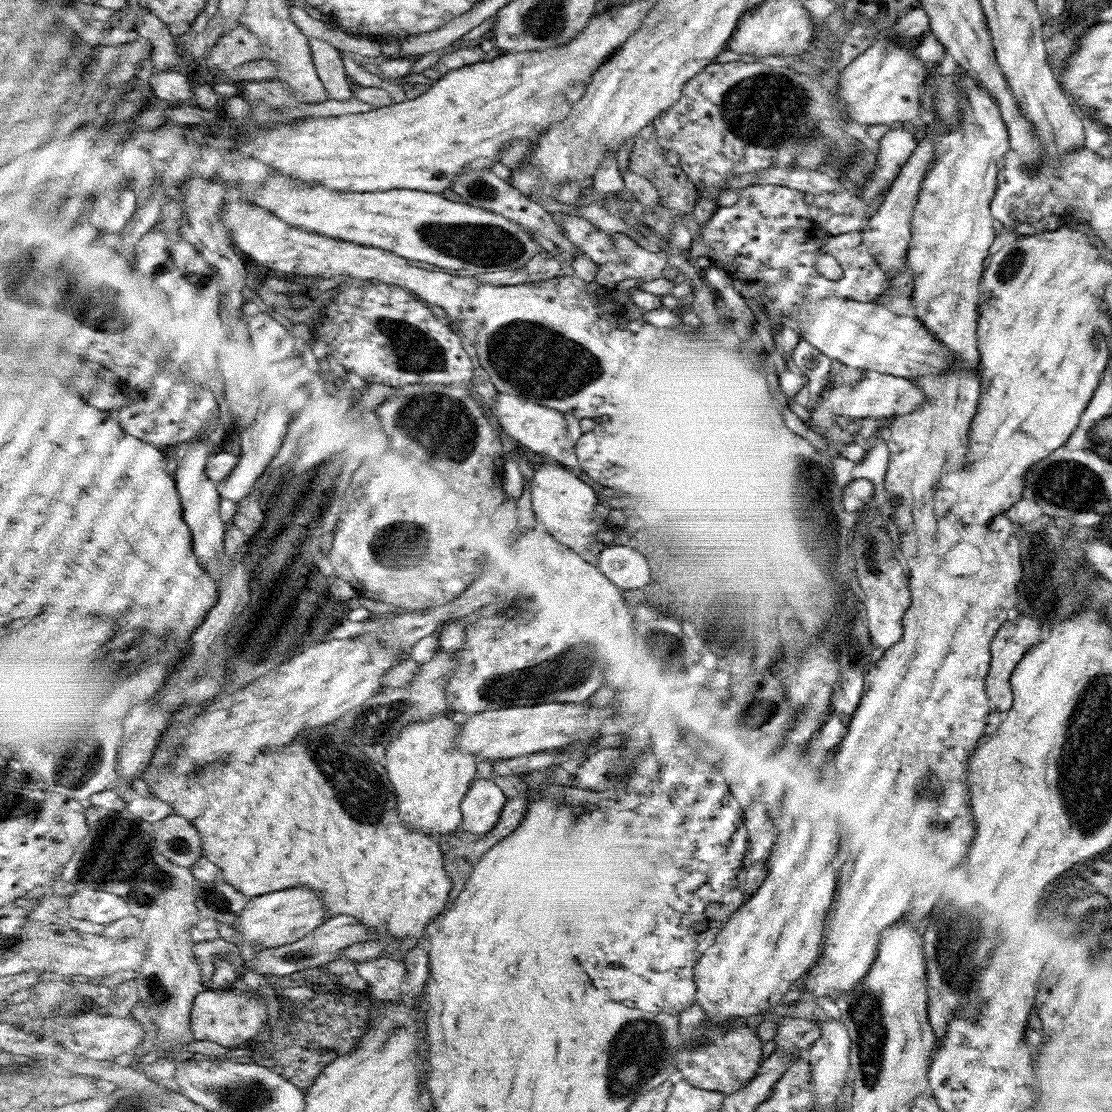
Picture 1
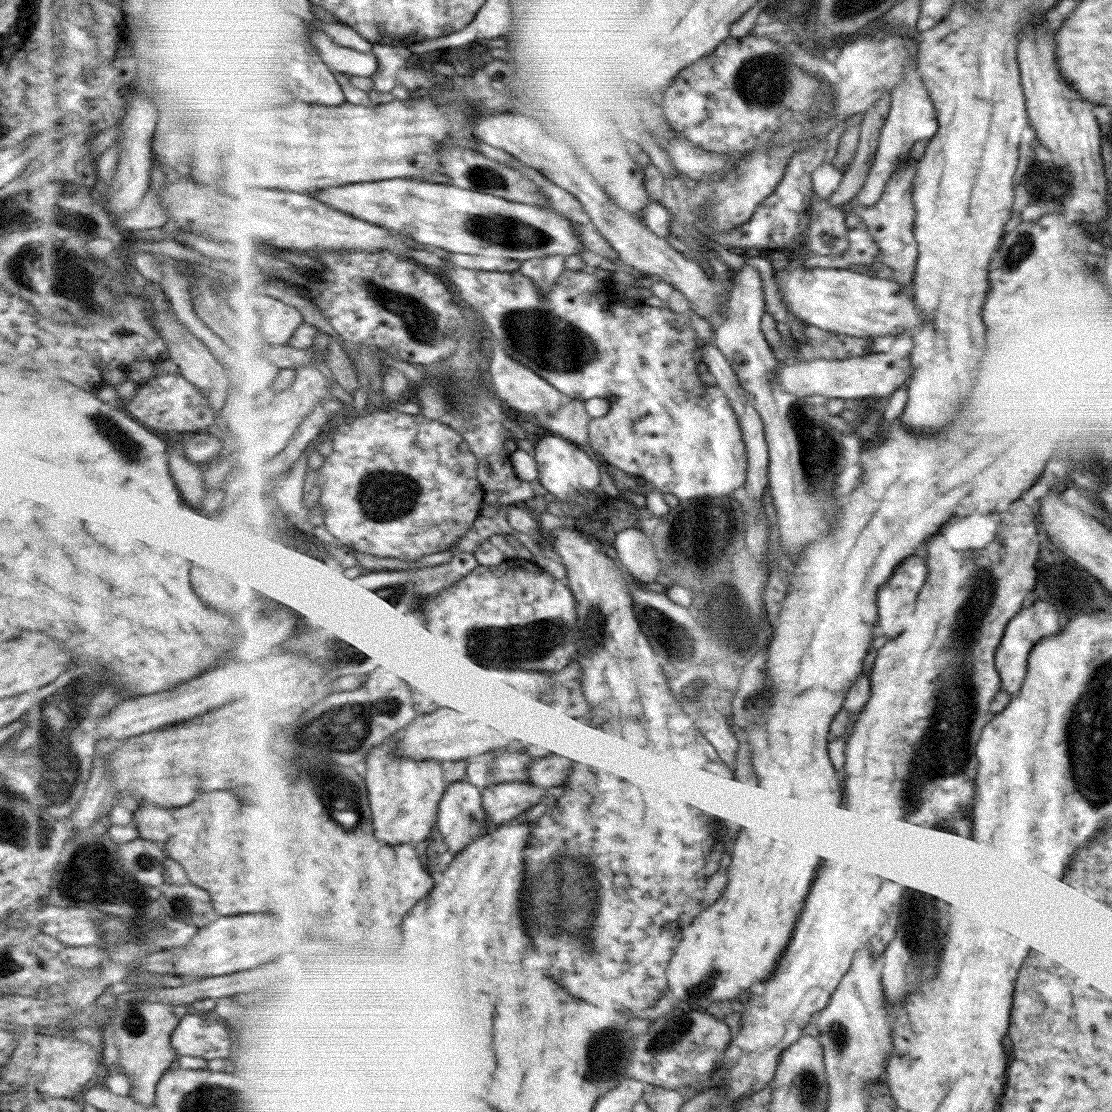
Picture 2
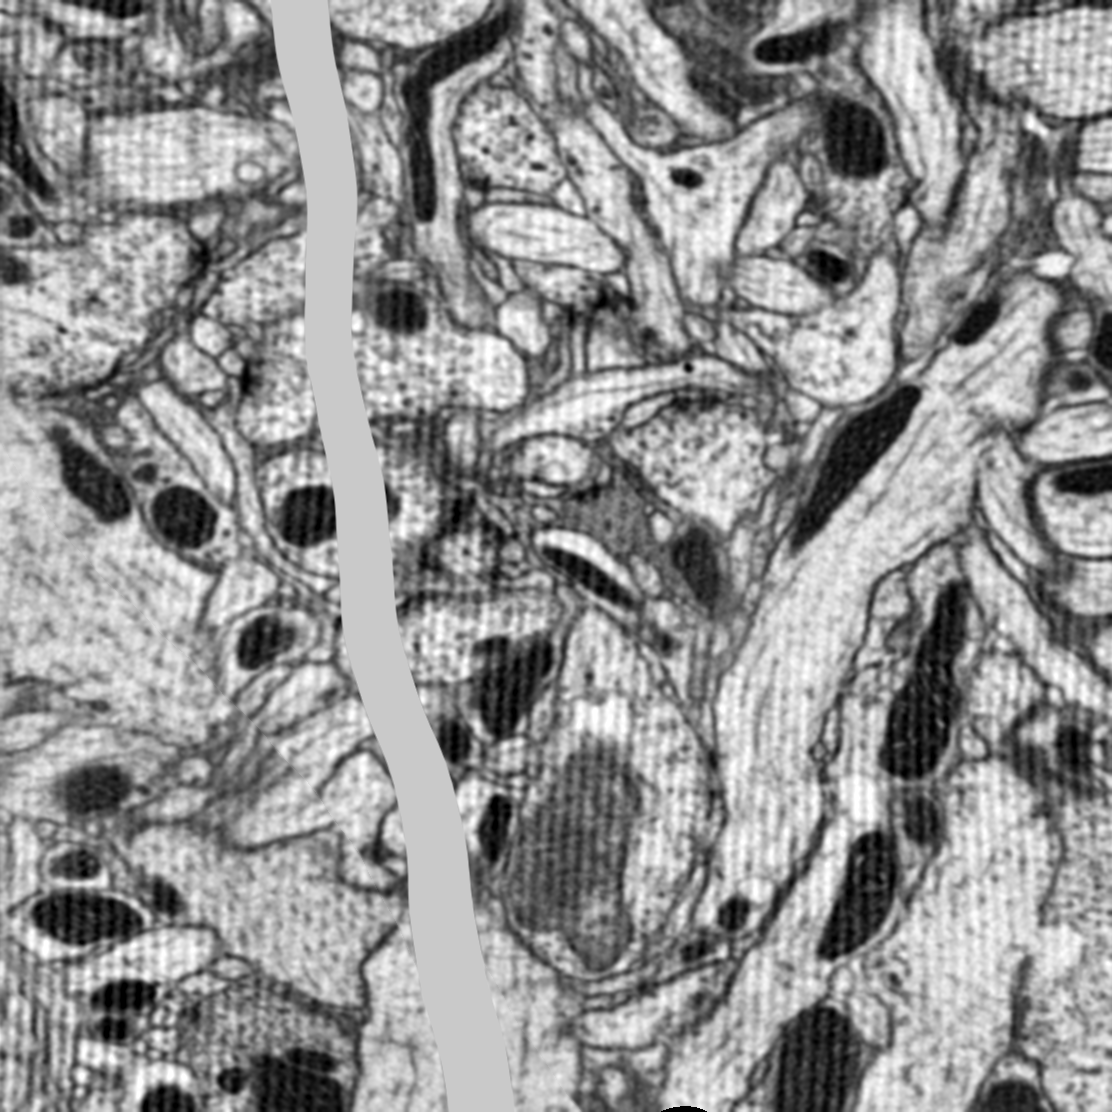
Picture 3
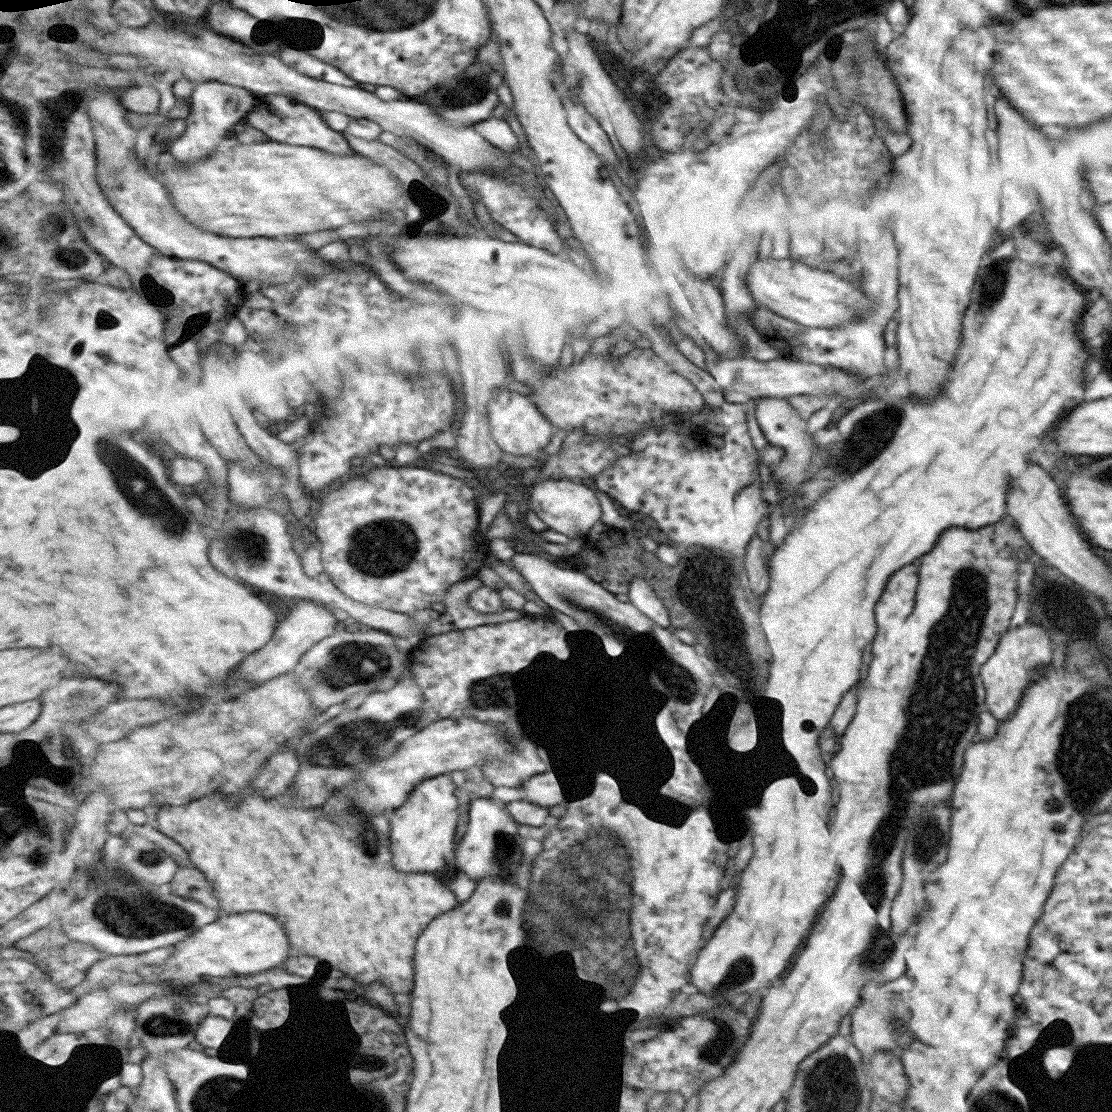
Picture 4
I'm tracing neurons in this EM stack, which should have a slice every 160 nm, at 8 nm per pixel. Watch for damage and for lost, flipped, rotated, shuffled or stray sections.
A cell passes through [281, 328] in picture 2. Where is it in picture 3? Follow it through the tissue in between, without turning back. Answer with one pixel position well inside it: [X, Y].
[211, 336]

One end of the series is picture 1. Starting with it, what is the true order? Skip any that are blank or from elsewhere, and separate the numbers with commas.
1, 2, 4, 3

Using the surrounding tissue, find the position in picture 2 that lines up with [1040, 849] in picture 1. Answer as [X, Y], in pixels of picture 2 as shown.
[1062, 816]

